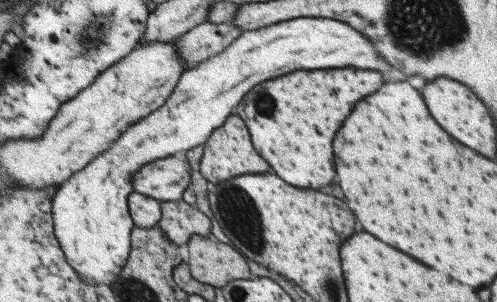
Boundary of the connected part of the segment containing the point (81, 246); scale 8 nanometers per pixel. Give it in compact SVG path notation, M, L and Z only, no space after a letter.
M291 18L287 22L271 24L265 28L242 30L241 36L235 39L223 54L217 54L199 63L199 66L195 65L193 69L187 69L181 75L177 88L165 105L153 111L148 117L143 117L141 121L133 123L125 133L121 133L117 142L105 149L105 153L101 153L85 169L73 174L69 181L58 187L53 198L53 218L57 238L69 263L76 267L85 281L93 285L104 283L111 286L119 279L119 273L129 261L129 253L133 249L132 234L135 222L130 212L128 197L135 191L133 176L143 166L157 159L173 156L181 150L191 150L195 146L207 144L209 137L225 124L233 114L233 110L241 104L241 96L249 92L255 84L287 74L291 70L341 68L341 66L357 66L357 68L389 72L389 64L385 64L375 54L373 46L357 30L353 30L353 26L349 28L347 24L329 18Z

